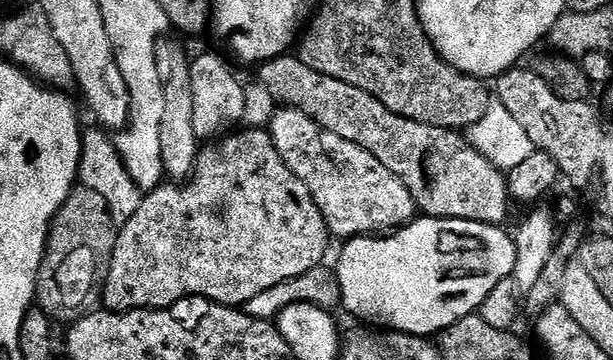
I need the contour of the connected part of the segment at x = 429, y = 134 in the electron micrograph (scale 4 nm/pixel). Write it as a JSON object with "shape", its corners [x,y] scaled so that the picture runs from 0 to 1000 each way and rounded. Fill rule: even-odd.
{"shape":[[[483,150],[444,161],[426,181],[419,200],[419,231],[434,242],[455,292],[486,300],[529,361],[561,383],[561,394],[581,394],[581,406],[600,417],[600,428],[607,428],[613,450],[633,461],[633,472],[639,472],[639,483],[646,483],[646,494],[653,494],[653,506],[666,517],[684,592],[718,611],[768,611],[814,628],[827,619],[825,597],[835,575],[832,531],[825,514],[827,481],[790,439],[783,417],[772,411],[752,364],[698,350],[692,339],[672,339],[672,328],[639,317],[639,306],[633,306],[626,283],[607,272],[607,261],[581,250],[581,239],[568,239],[568,228],[555,228],[555,217],[535,217],[535,206],[509,194],[509,183],[496,183],[496,172]]]}

